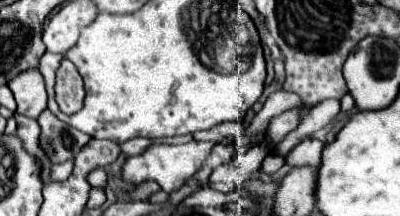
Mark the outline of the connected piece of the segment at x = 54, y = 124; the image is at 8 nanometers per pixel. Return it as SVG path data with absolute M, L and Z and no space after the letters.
M49 110L41 112L37 122L41 126L39 146L43 148L45 156L51 160L51 164L61 164L65 160L75 158L77 152L91 140L85 132L61 122Z

